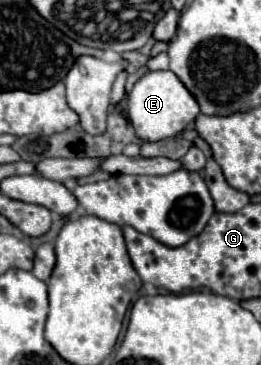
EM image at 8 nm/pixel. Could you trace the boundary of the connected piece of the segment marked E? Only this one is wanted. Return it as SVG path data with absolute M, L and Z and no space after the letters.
M149 71L135 83L133 91L129 93L127 113L135 129L135 135L147 143L155 143L161 139L181 135L183 129L191 125L201 111L195 97L185 89L177 75L173 75L173 71Z

